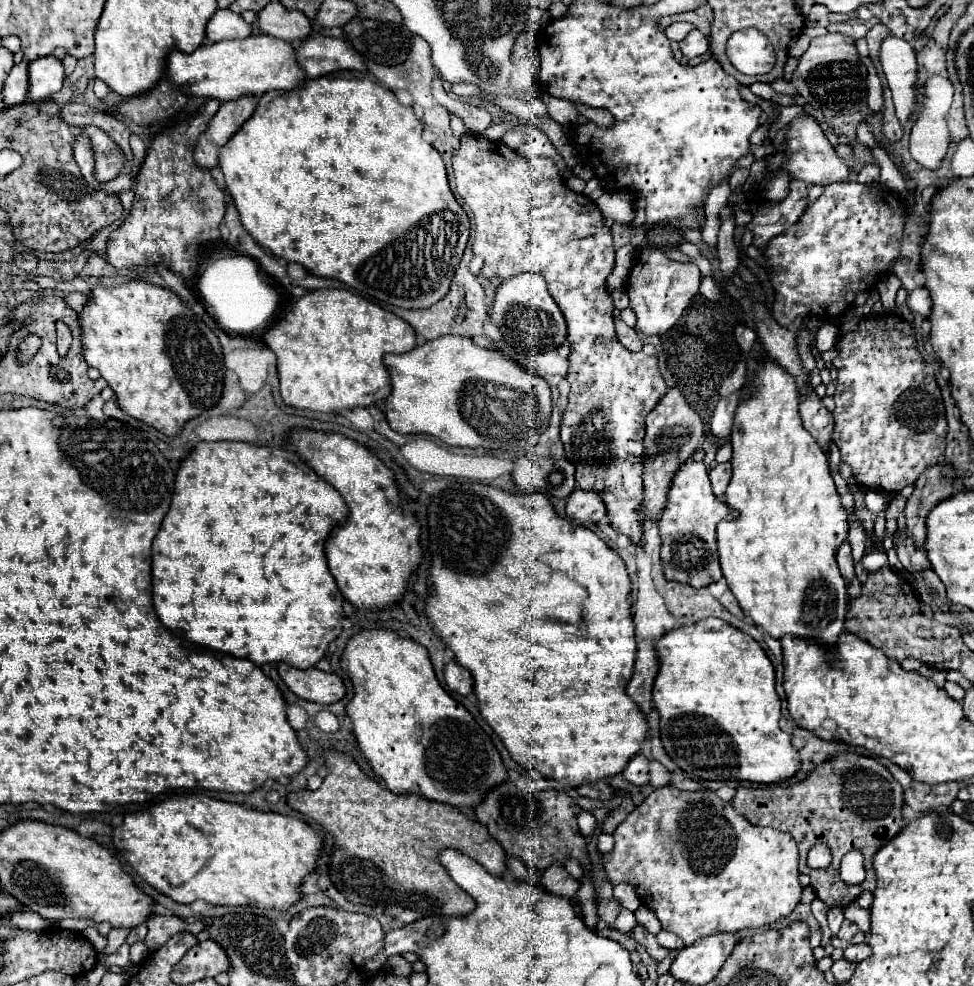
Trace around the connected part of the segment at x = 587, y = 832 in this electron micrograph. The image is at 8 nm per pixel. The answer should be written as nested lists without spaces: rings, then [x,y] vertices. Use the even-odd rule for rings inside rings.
[[[580,809],[580,813],[578,813],[576,819],[578,819],[580,833],[582,833],[584,837],[590,837],[592,831],[594,831],[594,827],[596,827],[596,819],[594,819],[594,815],[592,815],[590,811],[586,811],[586,809]]]

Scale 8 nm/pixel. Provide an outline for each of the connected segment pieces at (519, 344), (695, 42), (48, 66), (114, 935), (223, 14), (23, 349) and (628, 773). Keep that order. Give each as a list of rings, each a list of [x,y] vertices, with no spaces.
[[[522,273],[502,281],[494,297],[490,319],[502,331],[504,341],[522,355],[556,351],[560,345],[566,343],[566,319],[556,301],[550,297],[546,281],[538,273]]]
[[[698,29],[690,31],[682,41],[680,41],[680,51],[686,57],[696,57],[696,55],[704,55],[708,51],[708,39],[706,35],[702,35]]]
[[[44,57],[38,61],[32,61],[28,65],[30,85],[28,85],[28,101],[46,99],[48,95],[54,95],[62,89],[64,83],[64,67],[62,61],[52,57]]]
[[[114,927],[110,933],[108,933],[108,945],[104,951],[116,951],[122,943],[126,943],[126,937],[128,937],[130,929],[122,929],[122,927]]]
[[[218,9],[206,25],[206,41],[216,43],[222,39],[244,39],[252,33],[250,25],[230,9]]]
[[[26,335],[24,339],[22,339],[22,343],[20,343],[20,347],[18,347],[18,363],[20,365],[26,365],[36,353],[38,353],[38,349],[40,349],[40,345],[42,345],[42,339],[40,339],[40,335]]]
[[[636,755],[632,757],[624,771],[622,771],[622,777],[634,785],[644,785],[648,783],[648,759],[644,755]]]

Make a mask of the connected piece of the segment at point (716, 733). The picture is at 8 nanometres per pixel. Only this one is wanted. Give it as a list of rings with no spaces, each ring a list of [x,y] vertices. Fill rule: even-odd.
[[[708,617],[702,619],[690,627],[680,627],[680,629],[670,629],[666,631],[658,641],[656,641],[656,653],[658,653],[658,675],[654,679],[654,689],[652,689],[652,703],[656,705],[660,713],[660,739],[670,755],[670,759],[684,771],[688,771],[690,777],[694,779],[718,779],[718,781],[752,781],[752,783],[776,783],[782,779],[792,777],[800,769],[800,757],[798,751],[790,745],[790,735],[784,733],[778,725],[780,721],[780,697],[776,695],[774,689],[774,667],[764,653],[764,649],[746,633],[740,629],[728,625],[722,619]]]

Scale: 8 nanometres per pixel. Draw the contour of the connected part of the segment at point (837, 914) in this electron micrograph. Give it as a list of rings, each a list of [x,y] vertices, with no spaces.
[[[839,907],[830,908],[827,914],[828,926],[831,930],[831,938],[834,938],[844,921],[843,909]]]

